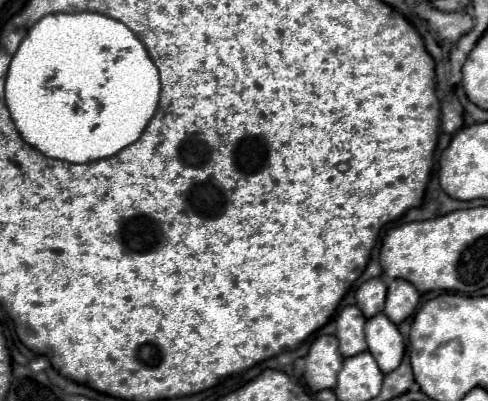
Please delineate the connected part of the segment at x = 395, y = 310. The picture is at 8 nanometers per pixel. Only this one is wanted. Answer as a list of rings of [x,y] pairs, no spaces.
[[[394,279],[388,283],[388,299],[384,305],[384,315],[388,315],[392,323],[400,325],[416,311],[418,301],[420,293],[416,291],[416,287],[412,287],[412,283],[404,279]]]

